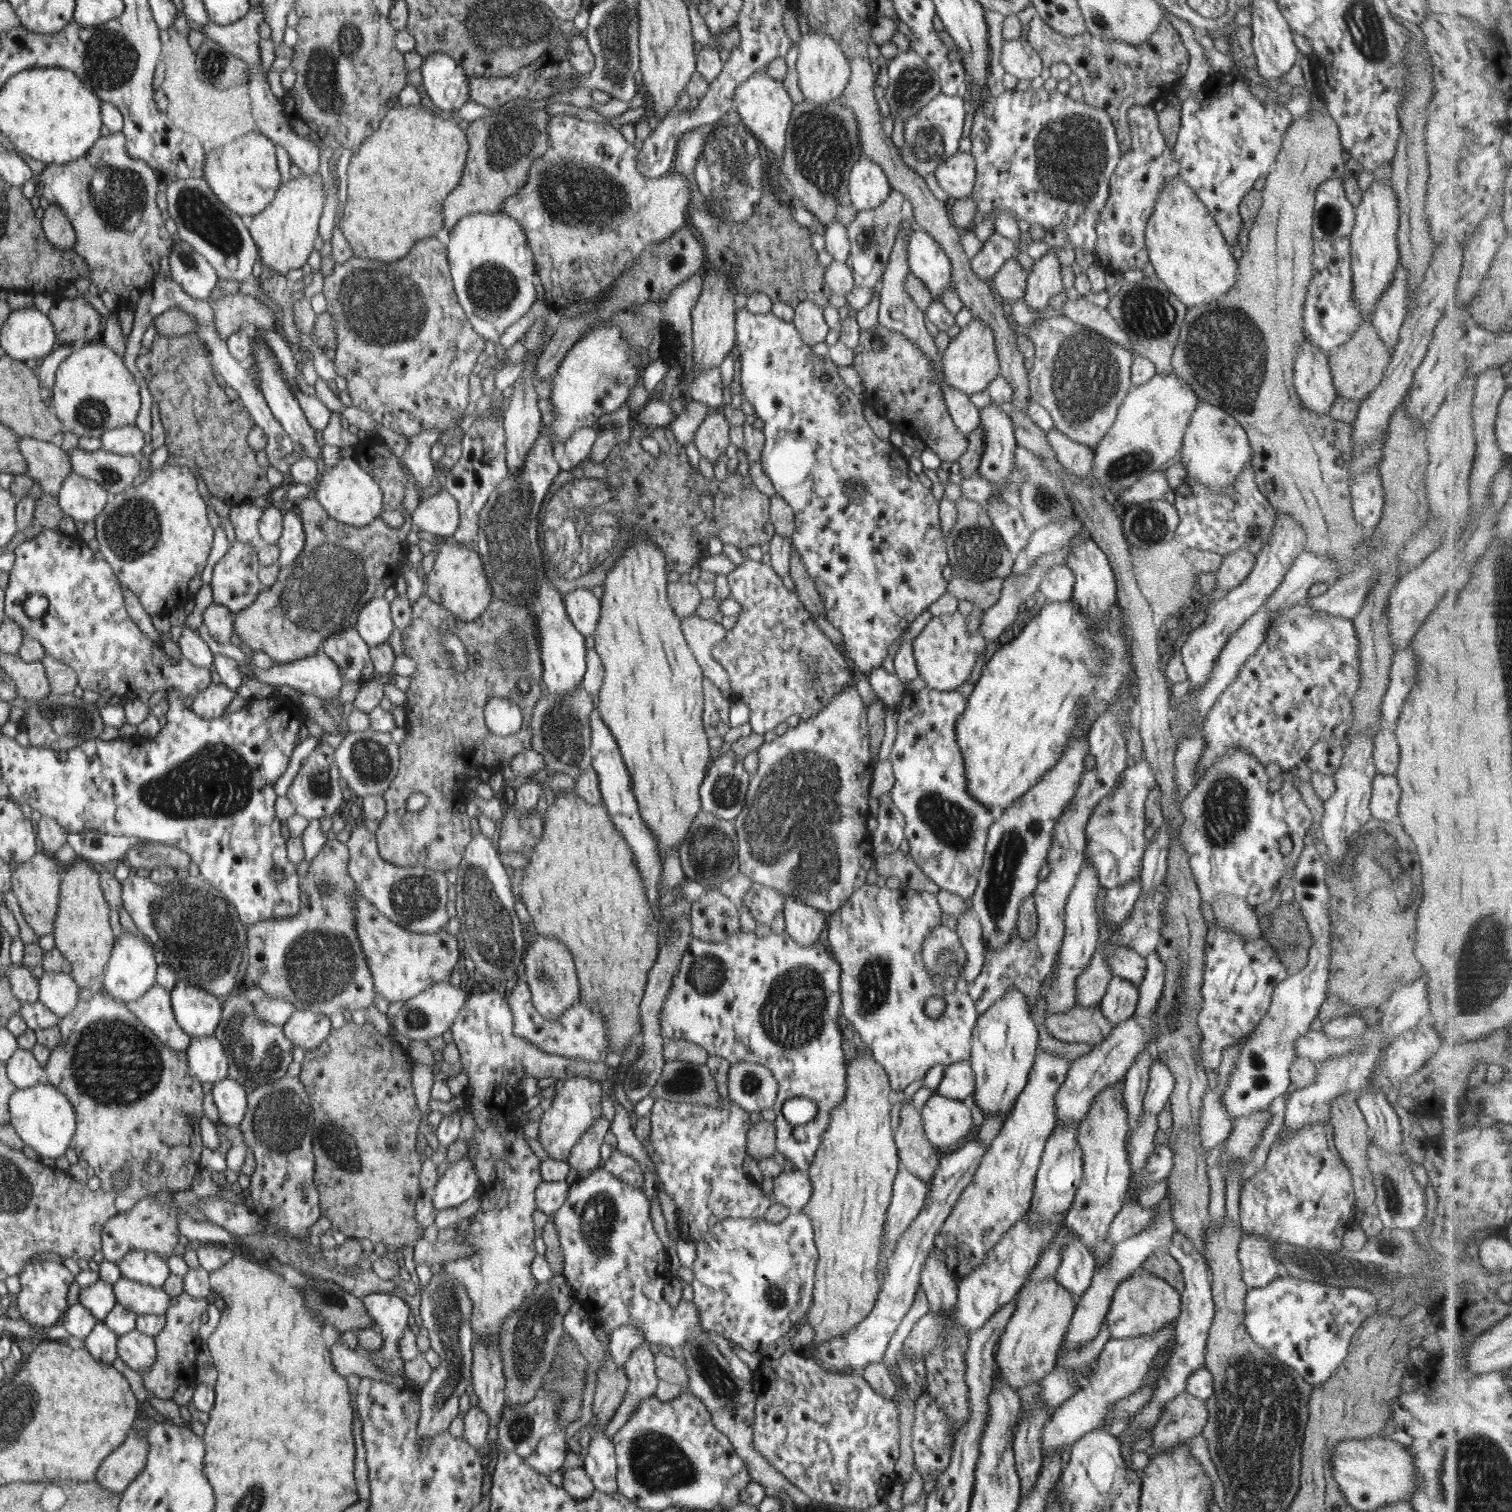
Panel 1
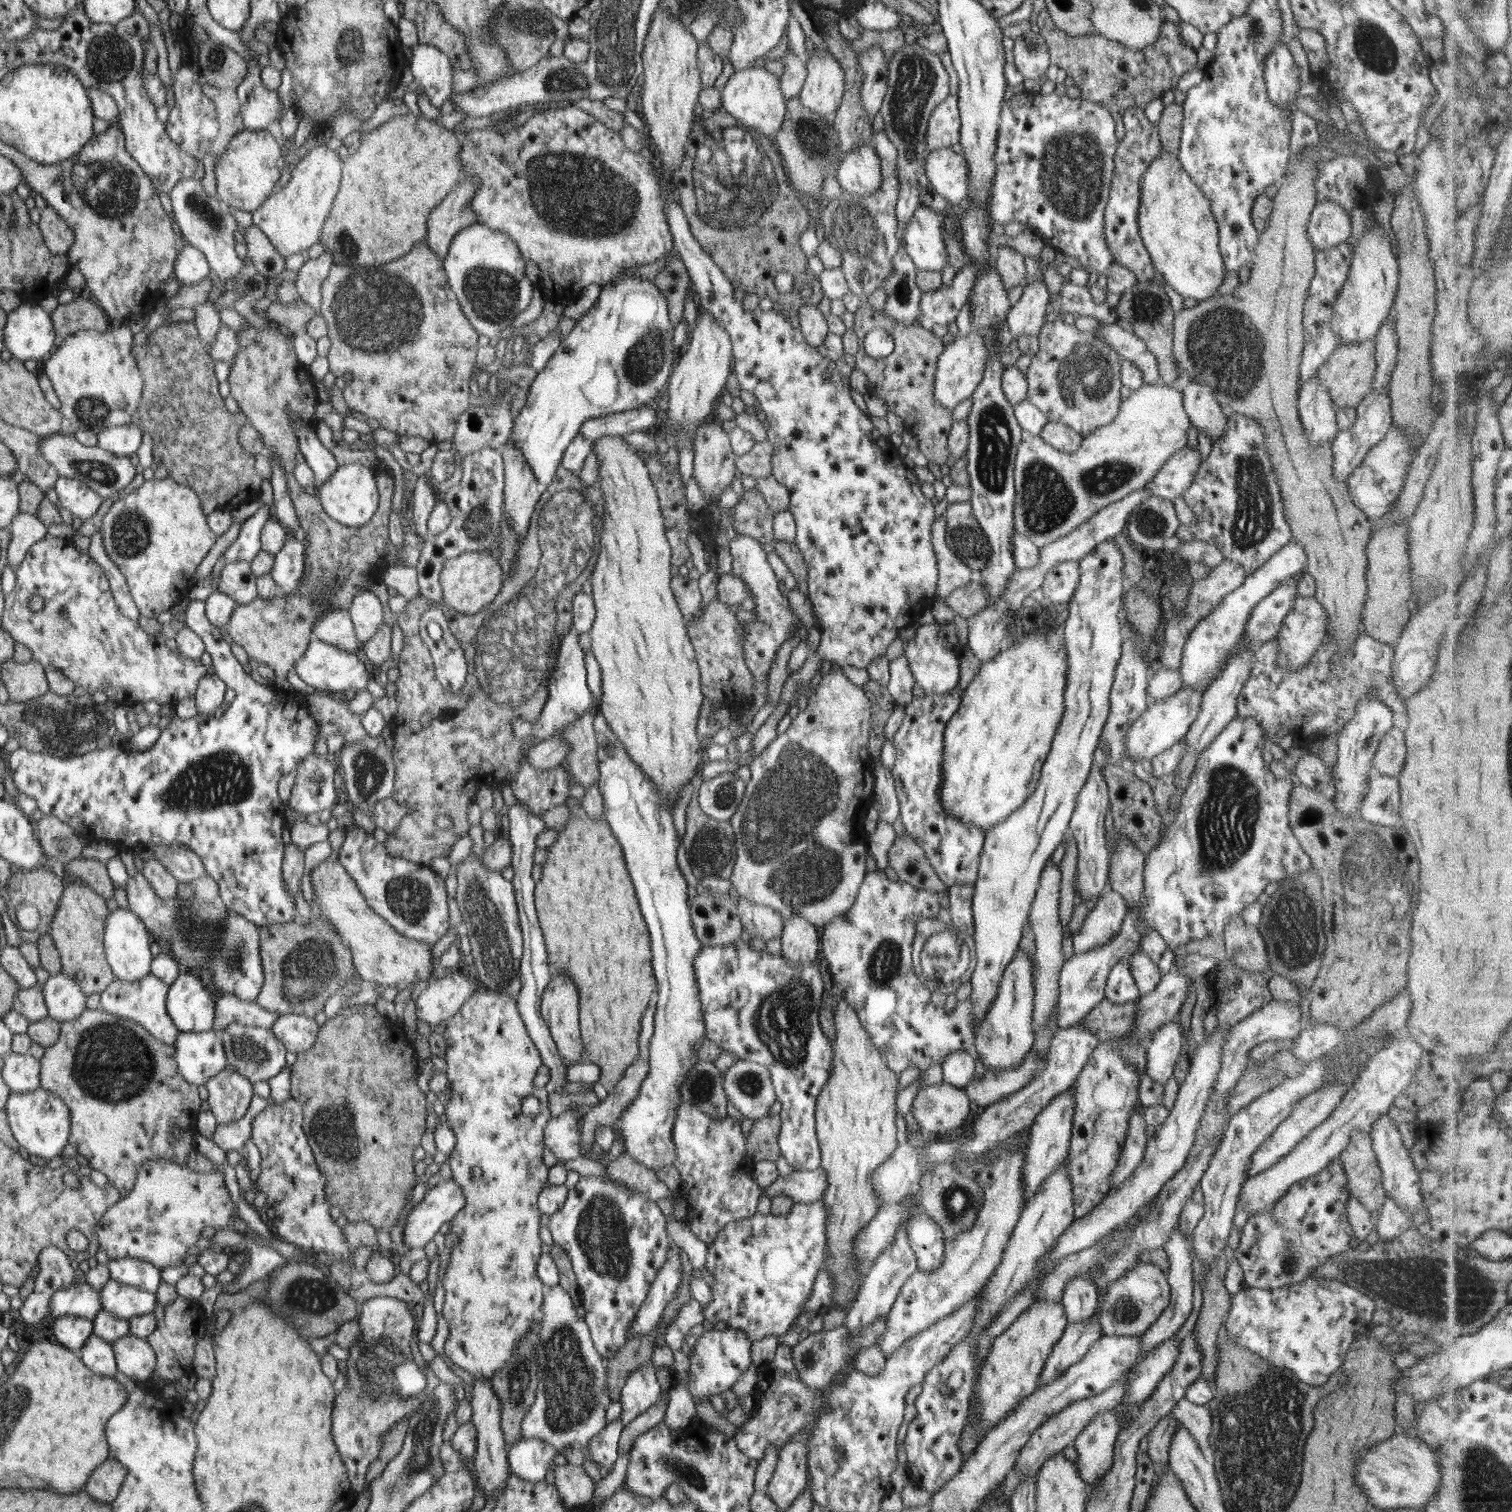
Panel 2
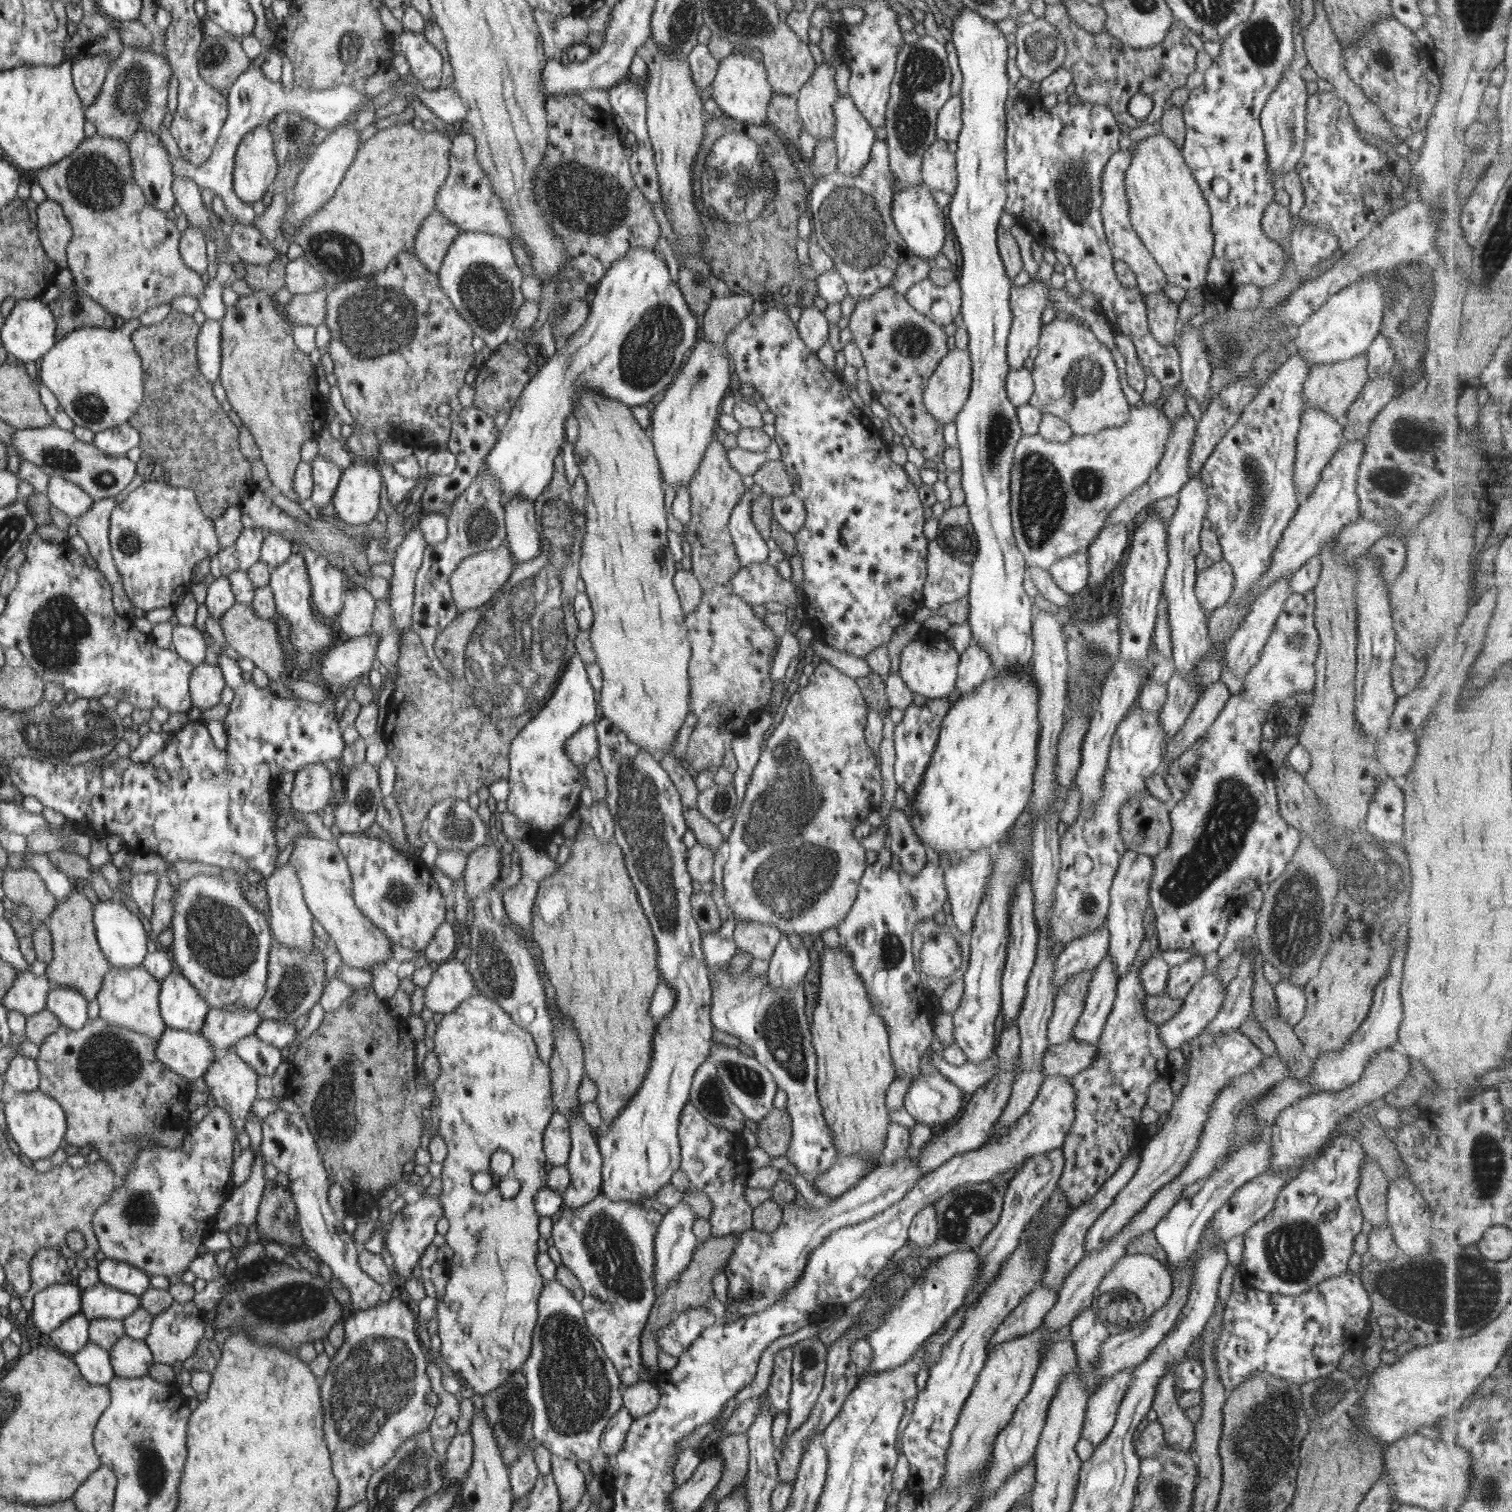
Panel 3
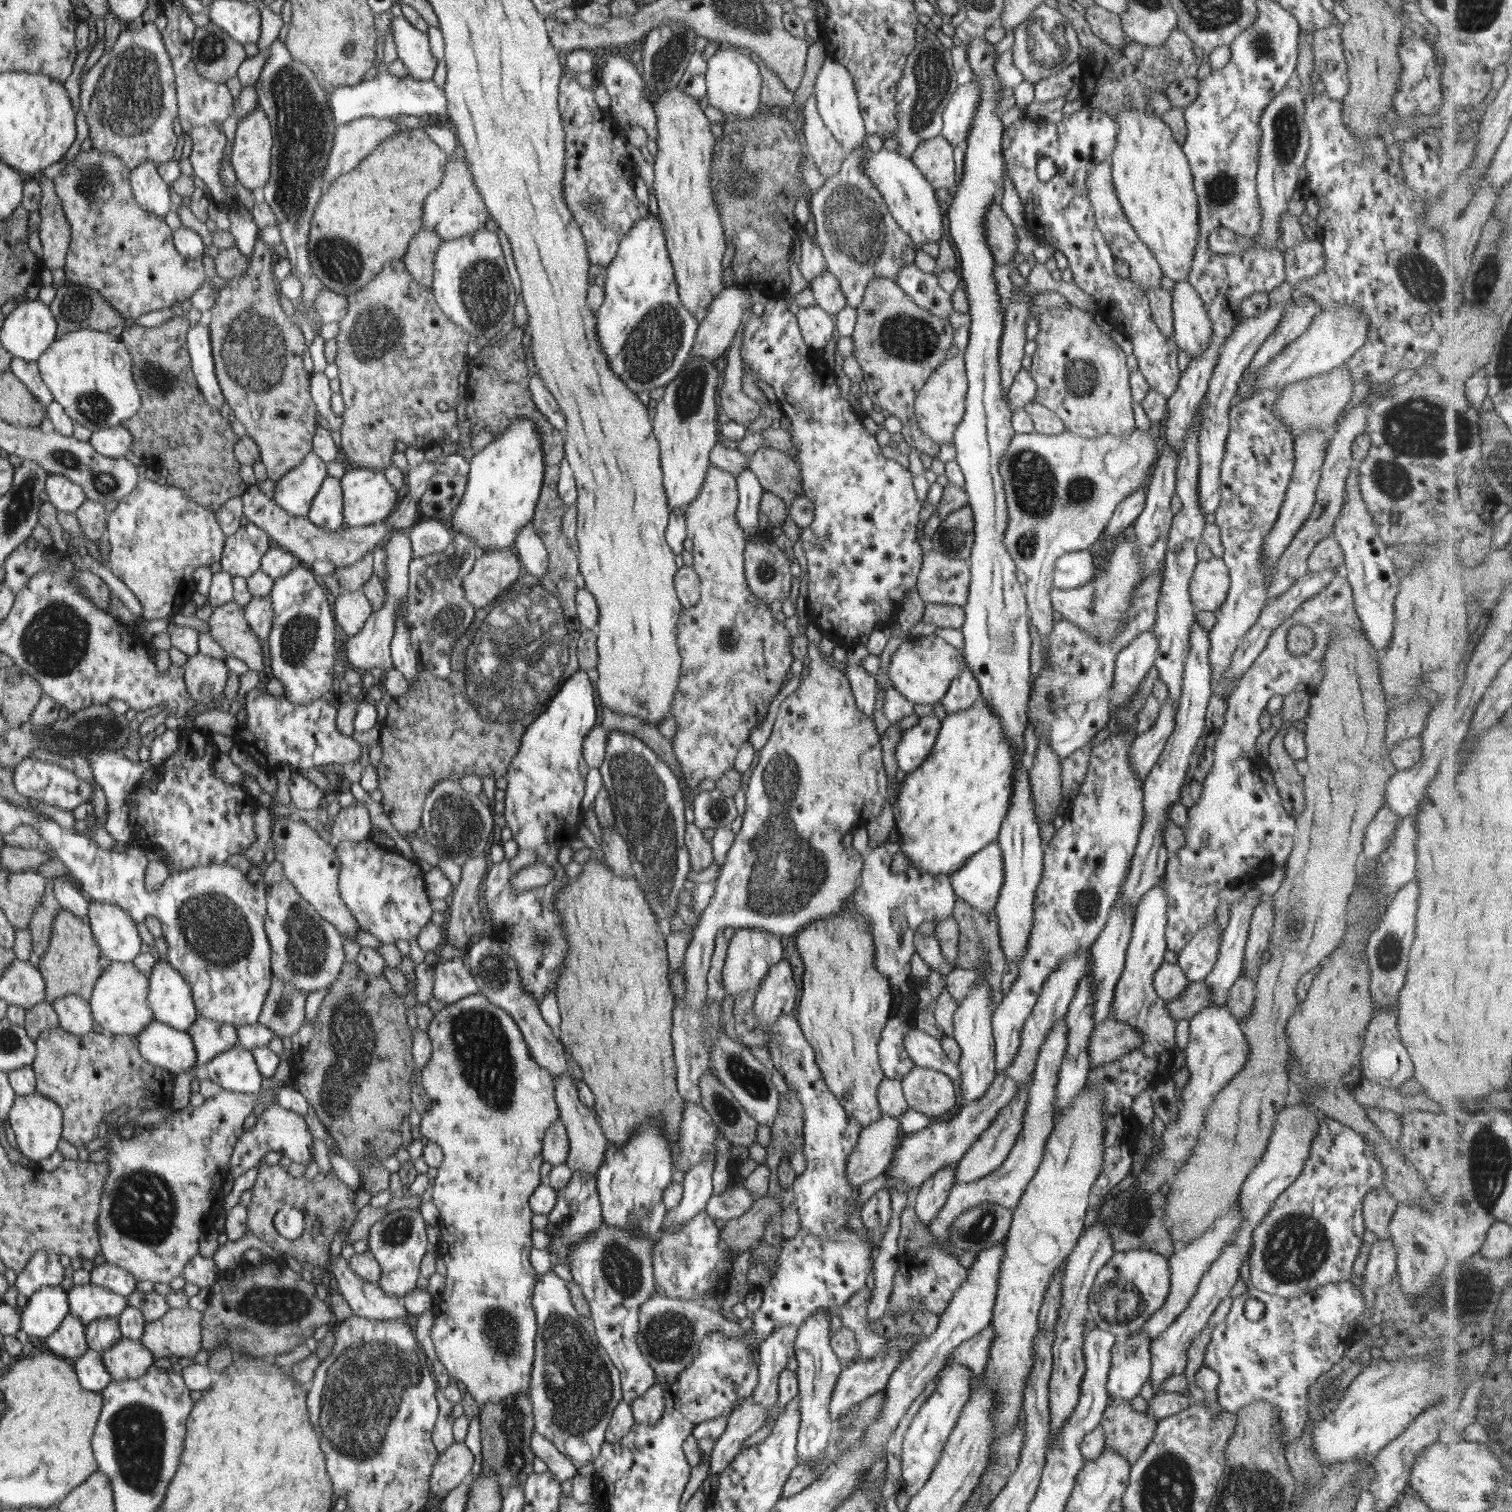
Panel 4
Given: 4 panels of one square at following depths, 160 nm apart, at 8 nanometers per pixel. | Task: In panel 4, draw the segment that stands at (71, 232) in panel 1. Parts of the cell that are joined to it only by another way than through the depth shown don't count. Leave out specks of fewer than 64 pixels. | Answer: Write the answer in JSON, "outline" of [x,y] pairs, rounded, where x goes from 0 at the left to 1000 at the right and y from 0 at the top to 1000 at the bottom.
{"outline":[[[26,115],[24,118],[28,128],[26,135],[27,143],[26,157],[28,173],[34,179],[42,177],[44,176],[44,167],[47,163],[47,147],[44,145],[35,119],[28,115]]]}

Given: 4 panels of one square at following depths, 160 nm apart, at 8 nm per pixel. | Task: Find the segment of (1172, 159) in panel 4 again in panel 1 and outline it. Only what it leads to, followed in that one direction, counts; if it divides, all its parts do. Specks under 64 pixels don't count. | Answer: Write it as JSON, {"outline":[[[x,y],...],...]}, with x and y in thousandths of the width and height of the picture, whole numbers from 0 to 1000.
{"outline":[[[775,117],[767,127],[757,151],[757,162],[760,173],[764,177],[765,184],[786,204],[799,201],[802,198],[807,199],[817,187],[821,185],[819,175],[816,173],[815,165],[802,141],[781,117]]]}

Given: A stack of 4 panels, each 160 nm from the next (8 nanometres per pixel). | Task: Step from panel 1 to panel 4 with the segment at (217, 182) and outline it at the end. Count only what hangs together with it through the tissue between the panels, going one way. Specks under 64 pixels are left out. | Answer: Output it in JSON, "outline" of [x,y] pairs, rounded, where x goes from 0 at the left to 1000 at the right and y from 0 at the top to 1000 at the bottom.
{"outline":[[[172,70],[165,76],[160,77],[157,82],[153,108],[157,116],[157,120],[165,126],[173,126],[179,118],[179,98],[181,97],[181,85],[177,75]]]}

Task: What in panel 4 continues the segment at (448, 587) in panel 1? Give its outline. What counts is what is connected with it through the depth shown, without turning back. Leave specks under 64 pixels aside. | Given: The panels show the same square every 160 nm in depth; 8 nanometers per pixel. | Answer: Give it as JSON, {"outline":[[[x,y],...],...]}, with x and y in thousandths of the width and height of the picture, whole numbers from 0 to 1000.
{"outline":[[[338,362],[318,365],[313,377],[308,381],[308,394],[313,401],[320,403],[320,401],[324,401],[324,398],[338,390],[343,381],[344,372]]]}

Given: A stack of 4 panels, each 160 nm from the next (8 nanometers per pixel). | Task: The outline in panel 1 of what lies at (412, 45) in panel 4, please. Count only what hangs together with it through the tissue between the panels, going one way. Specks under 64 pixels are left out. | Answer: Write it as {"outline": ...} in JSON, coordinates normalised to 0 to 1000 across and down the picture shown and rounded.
{"outline":[[[285,34],[278,43],[279,57],[288,71],[300,74],[310,67],[310,50],[297,36]]]}

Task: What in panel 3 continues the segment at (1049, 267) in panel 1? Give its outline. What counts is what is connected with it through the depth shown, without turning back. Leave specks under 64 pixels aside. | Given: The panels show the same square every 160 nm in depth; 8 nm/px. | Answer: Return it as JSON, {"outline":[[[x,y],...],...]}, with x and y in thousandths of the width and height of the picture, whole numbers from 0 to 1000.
{"outline":[[[681,186],[675,190],[669,190],[668,202],[670,213],[666,224],[667,244],[677,243],[681,232],[688,225],[689,206],[692,202],[693,190],[689,186]]]}

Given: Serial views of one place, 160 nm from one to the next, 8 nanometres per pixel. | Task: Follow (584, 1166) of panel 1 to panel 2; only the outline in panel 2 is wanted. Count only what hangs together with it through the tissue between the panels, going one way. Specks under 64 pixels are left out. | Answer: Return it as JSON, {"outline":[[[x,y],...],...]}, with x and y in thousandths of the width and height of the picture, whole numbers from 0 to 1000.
{"outline":[[[425,696],[423,698],[413,709],[410,716],[406,719],[406,721],[402,722],[402,725],[399,728],[392,732],[386,739],[386,744],[384,748],[384,759],[385,759],[385,765],[389,761],[394,760],[393,749],[394,746],[398,744],[407,743],[407,741],[411,738],[413,733],[422,725],[423,717],[427,713],[430,704],[429,699]]]}

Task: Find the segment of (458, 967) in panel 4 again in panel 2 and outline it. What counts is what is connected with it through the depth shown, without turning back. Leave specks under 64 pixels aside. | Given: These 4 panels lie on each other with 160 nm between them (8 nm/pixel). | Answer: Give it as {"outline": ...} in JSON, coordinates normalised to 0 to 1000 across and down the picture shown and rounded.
{"outline":[[[291,643],[275,661],[276,674],[283,676],[287,680],[292,675],[303,671],[307,663],[312,660],[312,656],[313,652],[308,646]]]}

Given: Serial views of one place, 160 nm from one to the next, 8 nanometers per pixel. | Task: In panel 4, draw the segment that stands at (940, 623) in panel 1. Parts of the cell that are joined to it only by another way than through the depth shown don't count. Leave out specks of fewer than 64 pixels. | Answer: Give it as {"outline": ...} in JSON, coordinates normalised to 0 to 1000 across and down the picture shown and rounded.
{"outline":[[[618,419],[602,421],[590,433],[587,447],[590,454],[604,466],[621,464],[626,458],[628,452],[635,447],[638,439],[637,429],[626,426]]]}

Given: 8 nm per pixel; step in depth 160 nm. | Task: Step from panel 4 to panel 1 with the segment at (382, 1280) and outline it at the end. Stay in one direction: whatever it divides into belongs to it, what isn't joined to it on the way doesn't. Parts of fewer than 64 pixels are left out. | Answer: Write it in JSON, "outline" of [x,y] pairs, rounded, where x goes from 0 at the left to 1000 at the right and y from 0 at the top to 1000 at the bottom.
{"outline":[[[308,764],[290,780],[285,788],[288,800],[294,800],[309,794],[314,794],[317,781],[317,778],[315,778],[313,771]]]}

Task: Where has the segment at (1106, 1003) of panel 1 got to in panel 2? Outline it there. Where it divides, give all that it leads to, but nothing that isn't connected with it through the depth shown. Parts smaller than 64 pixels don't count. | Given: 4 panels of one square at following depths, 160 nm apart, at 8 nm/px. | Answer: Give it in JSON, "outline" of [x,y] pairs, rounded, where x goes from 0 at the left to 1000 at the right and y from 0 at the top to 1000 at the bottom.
{"outline":[[[745,632],[741,634],[738,639],[735,640],[734,646],[733,646],[731,659],[738,664],[743,664],[755,659],[749,646],[747,644],[747,634],[749,632]]]}

